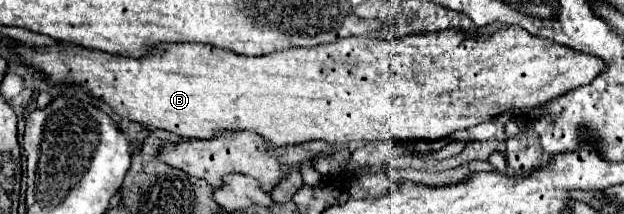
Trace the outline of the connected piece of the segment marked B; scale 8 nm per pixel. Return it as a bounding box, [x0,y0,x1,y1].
[18,23,608,147]

